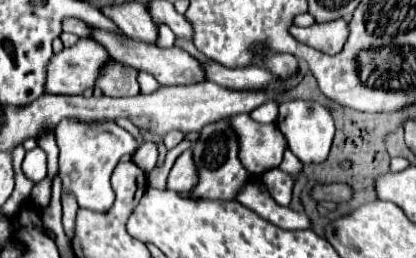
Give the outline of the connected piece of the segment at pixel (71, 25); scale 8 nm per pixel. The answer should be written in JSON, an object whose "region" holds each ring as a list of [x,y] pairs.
{"region":[[[65,18],[63,20],[63,32],[71,32],[71,34],[77,34],[79,38],[83,38],[83,36],[89,36],[91,28],[77,18]]]}

